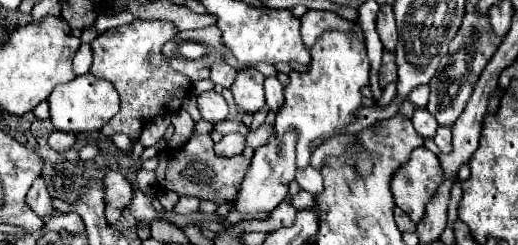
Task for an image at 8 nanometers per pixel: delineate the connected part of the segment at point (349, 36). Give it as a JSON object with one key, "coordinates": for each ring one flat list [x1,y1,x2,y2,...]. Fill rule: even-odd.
{"coordinates":[[359,23,353,31,327,31,321,33,315,45,309,49,311,65,307,71,291,71,289,85,285,85,285,103,277,111,275,133,283,135,287,129,297,129,297,167,309,165,313,141,319,137,339,135,349,123,355,121,355,109,361,107,361,87,369,85,371,63,367,59,365,35]]}

